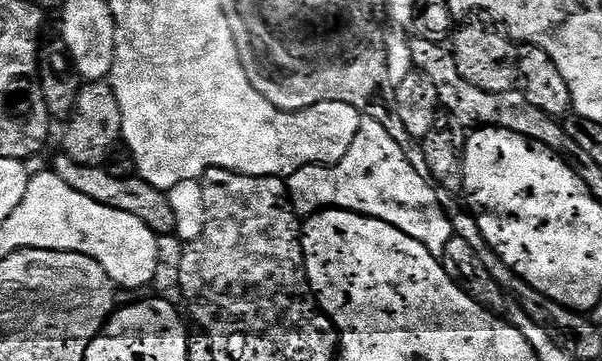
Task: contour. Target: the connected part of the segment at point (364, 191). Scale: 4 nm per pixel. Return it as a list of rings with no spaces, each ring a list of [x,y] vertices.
[[[362,118],[359,133],[351,149],[332,165],[300,167],[288,176],[289,200],[298,216],[308,217],[326,209],[358,211],[379,221],[395,225],[407,237],[415,237],[431,254],[441,257],[451,241],[453,226],[437,200],[437,191],[428,178],[415,173],[415,165],[407,161],[399,141],[379,125],[379,121]]]

